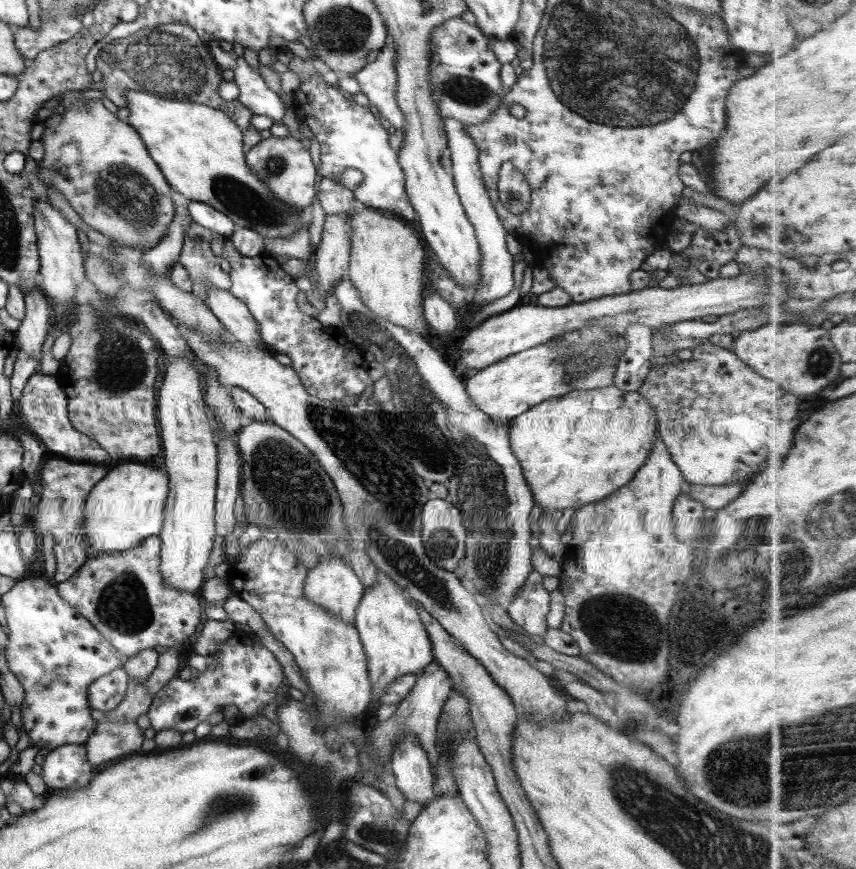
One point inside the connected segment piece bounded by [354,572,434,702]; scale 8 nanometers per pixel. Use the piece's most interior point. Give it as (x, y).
(396, 643)

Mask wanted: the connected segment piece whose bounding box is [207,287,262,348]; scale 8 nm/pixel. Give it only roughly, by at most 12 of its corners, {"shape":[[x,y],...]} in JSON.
{"shape":[[210,287],[207,305],[231,342],[262,346],[249,308],[229,290]]}

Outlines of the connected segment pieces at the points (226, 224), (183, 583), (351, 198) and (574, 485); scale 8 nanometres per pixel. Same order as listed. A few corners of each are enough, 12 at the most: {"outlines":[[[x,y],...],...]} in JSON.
{"outlines":[[[190,201],[191,220],[224,238],[236,224],[203,202]],[[193,364],[157,392],[169,478],[160,571],[200,593],[217,536],[218,447]],[[328,178],[317,196],[327,215],[353,211],[352,190]],[[572,389],[519,414],[536,505],[602,500],[645,465],[659,418],[638,391]]]}

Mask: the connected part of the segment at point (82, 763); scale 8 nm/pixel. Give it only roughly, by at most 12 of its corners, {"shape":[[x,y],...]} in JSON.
{"shape":[[85,745],[47,754],[40,770],[49,791],[81,784],[93,769]]}

